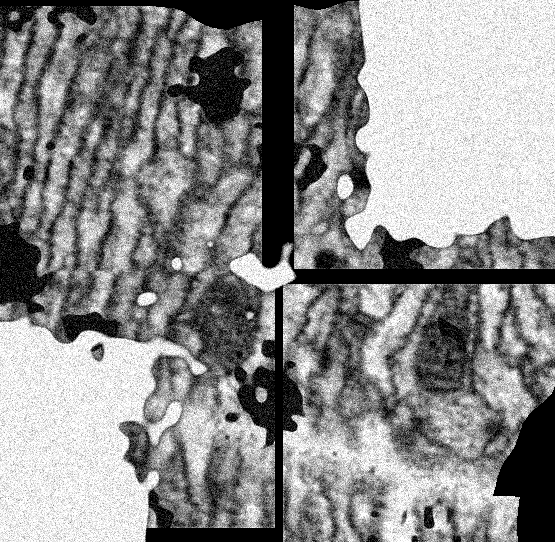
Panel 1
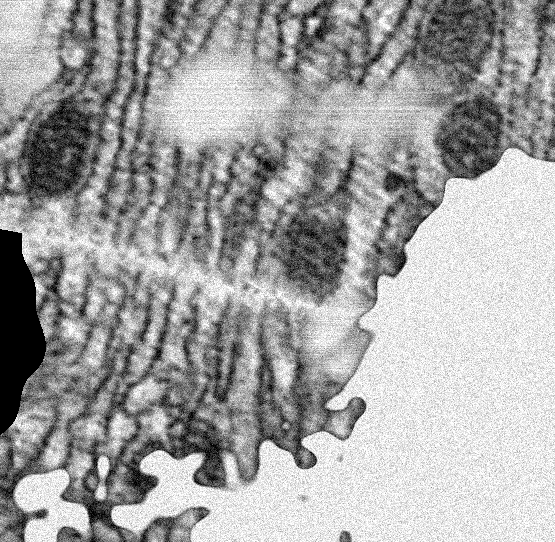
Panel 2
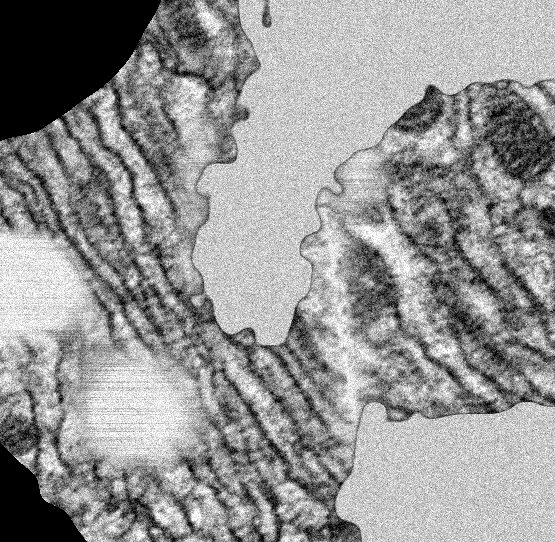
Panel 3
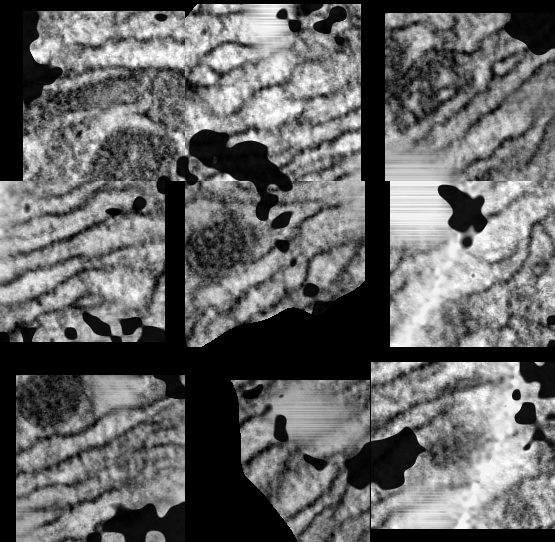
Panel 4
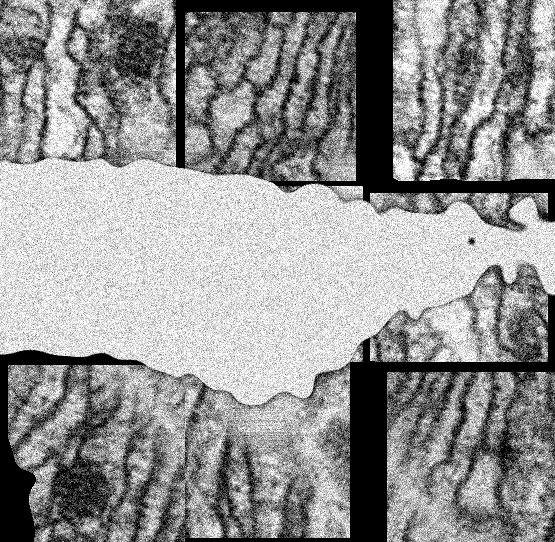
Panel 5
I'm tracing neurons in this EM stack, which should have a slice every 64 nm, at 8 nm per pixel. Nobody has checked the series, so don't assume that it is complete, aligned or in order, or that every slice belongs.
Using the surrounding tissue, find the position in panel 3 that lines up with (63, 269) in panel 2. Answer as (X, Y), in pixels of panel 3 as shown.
(147, 506)

